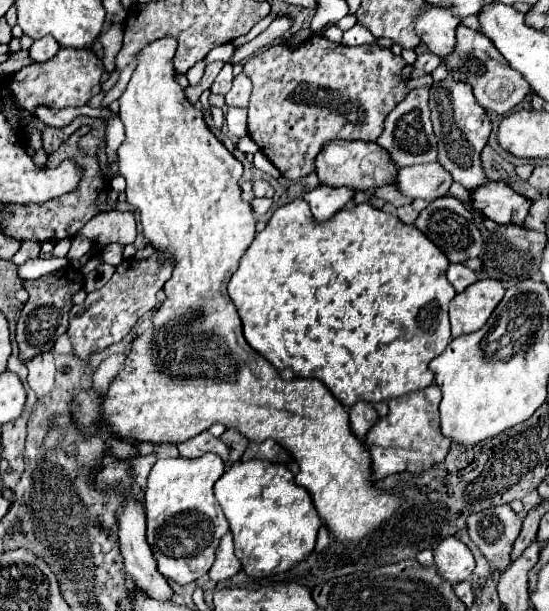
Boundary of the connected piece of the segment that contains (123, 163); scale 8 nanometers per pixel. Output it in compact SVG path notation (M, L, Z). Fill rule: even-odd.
M169 37L153 41L139 53L137 69L125 93L119 97L119 117L125 125L125 141L117 151L119 173L127 181L127 201L141 213L143 237L157 251L159 261L173 263L173 275L163 285L165 301L153 315L153 329L137 335L123 371L113 379L103 397L93 389L77 395L75 403L79 403L79 411L73 411L73 417L89 431L97 421L95 417L101 415L111 427L111 433L123 439L129 437L133 441L151 441L157 445L183 443L215 423L235 427L249 441L261 443L265 439L275 439L297 461L297 485L311 493L315 509L331 537L339 543L357 543L369 533L379 531L401 507L403 499L397 493L373 485L371 455L365 441L351 431L345 407L329 393L329 389L319 379L295 377L293 381L283 381L277 369L245 341L241 319L227 295L229 277L235 273L237 261L255 239L253 209L243 201L239 187L243 165L209 131L203 113L185 99L181 85L173 79L173 53L175 43ZM181 307L189 307L189 315L183 315Z

